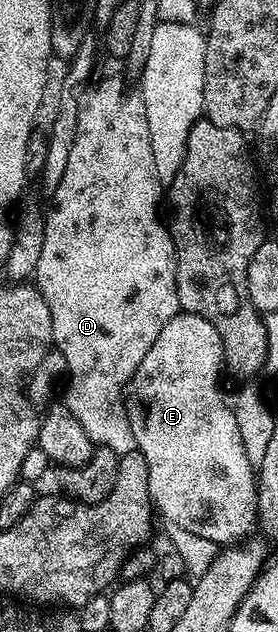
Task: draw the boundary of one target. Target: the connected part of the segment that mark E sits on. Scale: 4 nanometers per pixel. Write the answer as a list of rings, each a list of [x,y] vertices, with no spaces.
[[[181,312],[170,320],[170,324],[166,324],[166,328],[162,328],[158,340],[154,340],[150,352],[146,352],[142,364],[132,374],[126,401],[128,404],[130,428],[134,432],[136,449],[139,450],[141,456],[146,460],[152,505],[158,511],[159,517],[161,514],[166,521],[172,522],[168,524],[171,524],[185,535],[191,536],[193,534],[194,537],[205,538],[208,542],[224,542],[220,544],[240,544],[247,539],[244,537],[252,529],[255,531],[258,526],[256,516],[256,474],[251,468],[250,461],[247,460],[246,448],[243,447],[242,437],[239,435],[238,424],[235,423],[235,417],[232,415],[231,405],[226,401],[226,394],[224,398],[219,384],[216,383],[220,378],[220,362],[222,363],[223,358],[224,345],[214,328],[214,324],[210,324],[205,318],[200,317],[199,314],[185,314]]]

